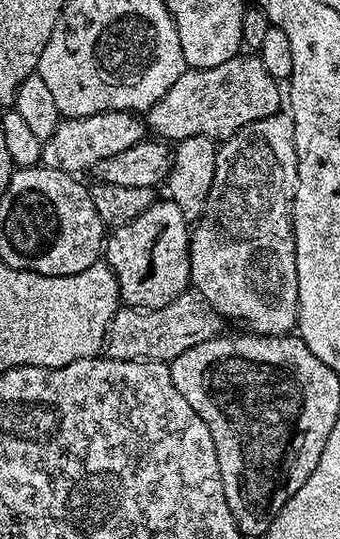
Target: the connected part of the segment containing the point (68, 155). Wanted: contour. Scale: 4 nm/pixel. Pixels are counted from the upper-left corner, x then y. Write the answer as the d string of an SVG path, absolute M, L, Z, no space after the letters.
M104 110L101 114L92 114L86 118L65 118L57 125L48 142L44 143L44 157L62 170L86 171L99 160L107 160L107 156L119 156L119 152L126 148L146 141L146 123L136 117L136 113L127 110Z

